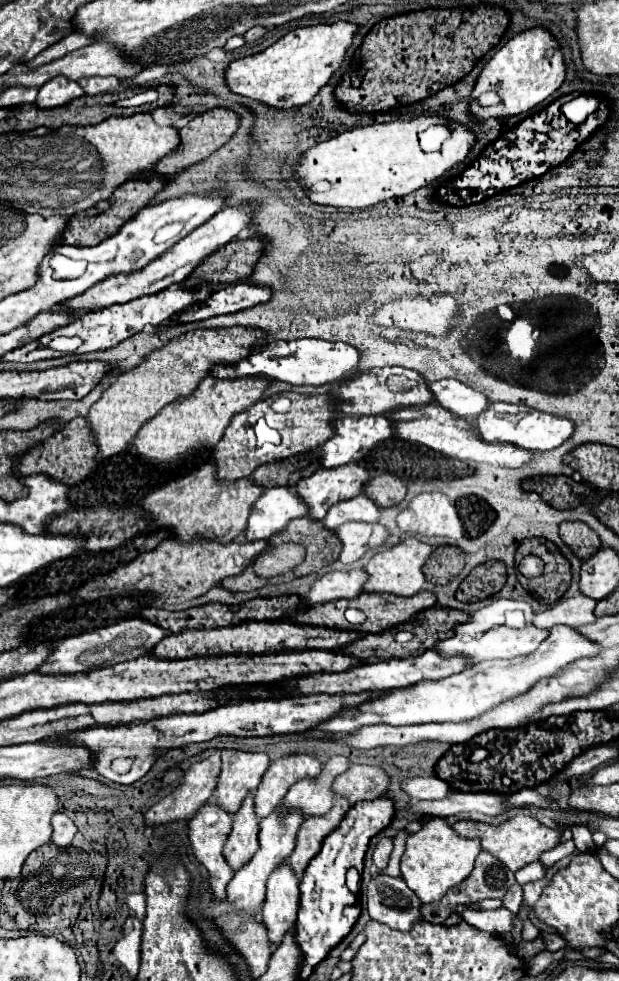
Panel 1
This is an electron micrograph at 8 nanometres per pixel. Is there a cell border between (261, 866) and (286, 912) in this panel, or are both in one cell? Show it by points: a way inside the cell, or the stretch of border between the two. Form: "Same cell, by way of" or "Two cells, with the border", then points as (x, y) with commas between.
Two cells, with the border (259, 914), (262, 909), (262, 904), (265, 900), (267, 879), (270, 877), (270, 874), (283, 861), (288, 860)

